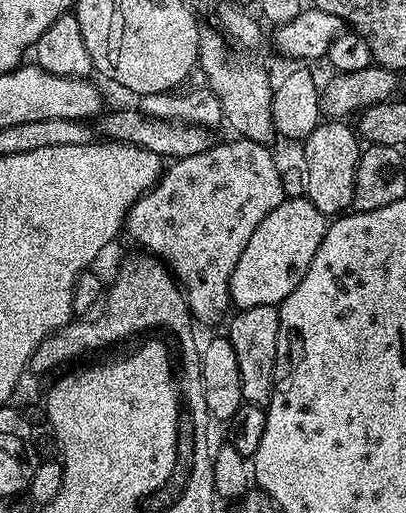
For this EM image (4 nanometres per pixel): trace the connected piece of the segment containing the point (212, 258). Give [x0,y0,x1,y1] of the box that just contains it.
[124,137,288,324]

